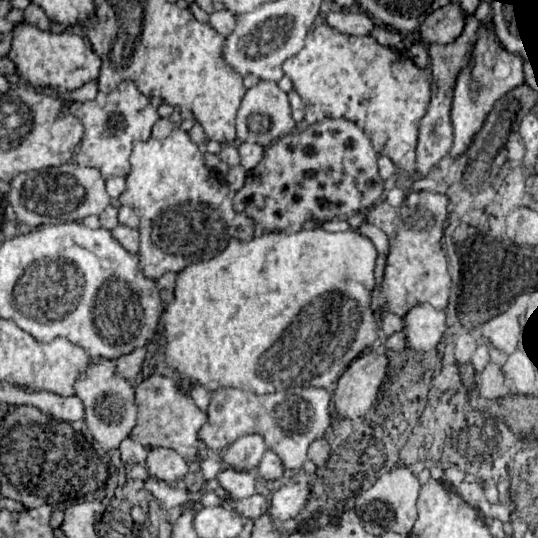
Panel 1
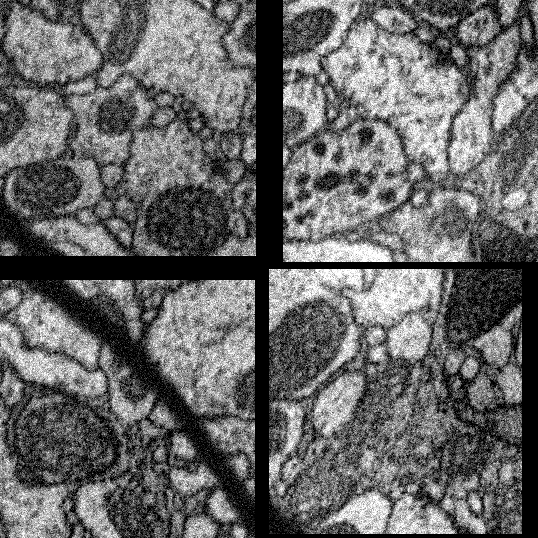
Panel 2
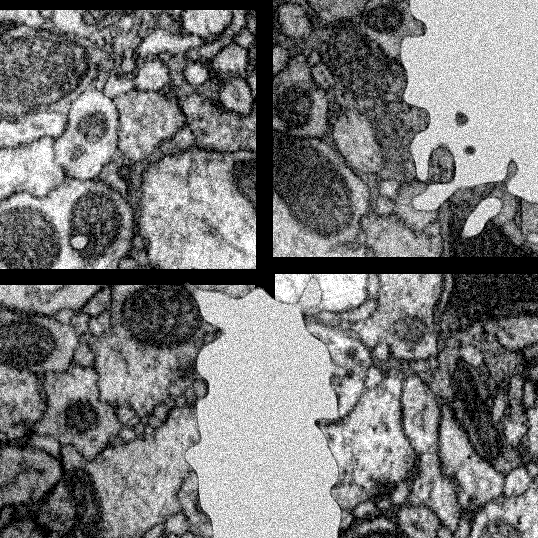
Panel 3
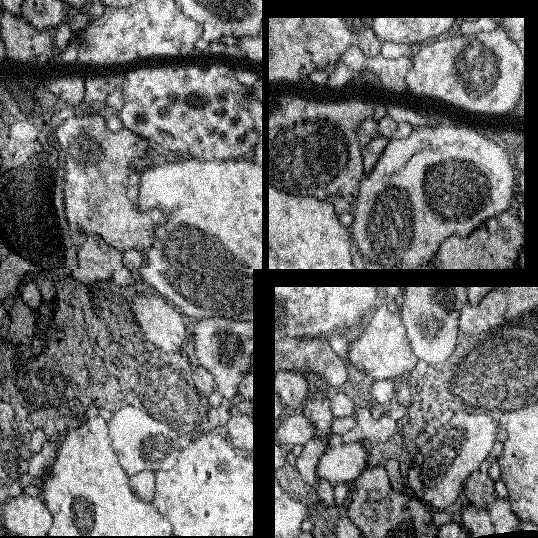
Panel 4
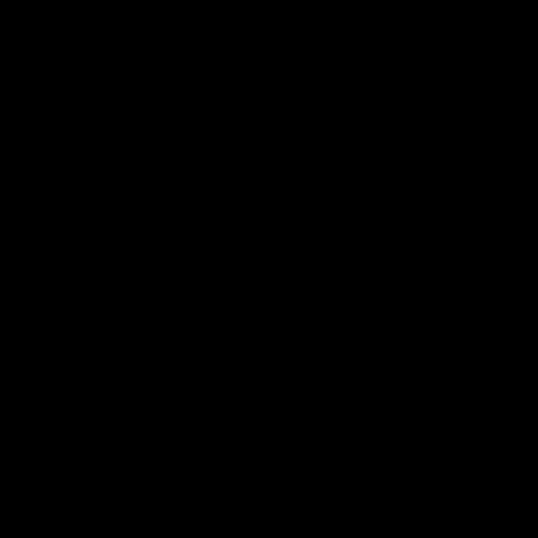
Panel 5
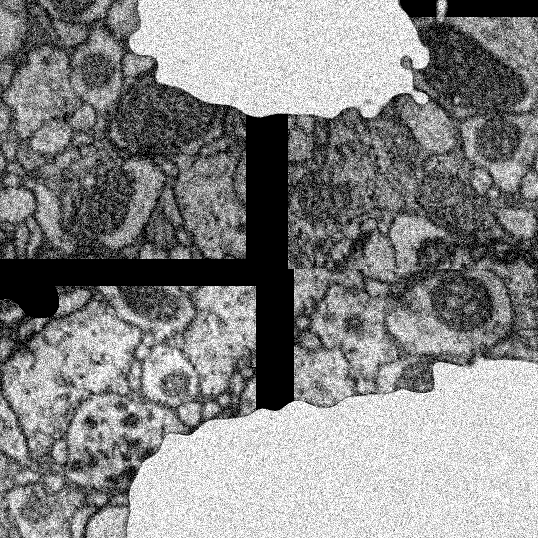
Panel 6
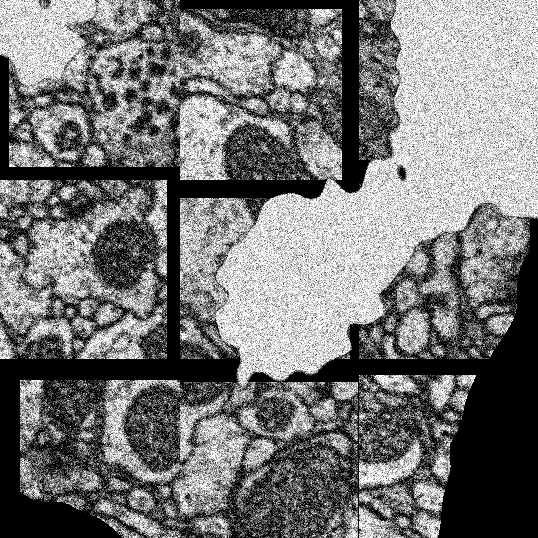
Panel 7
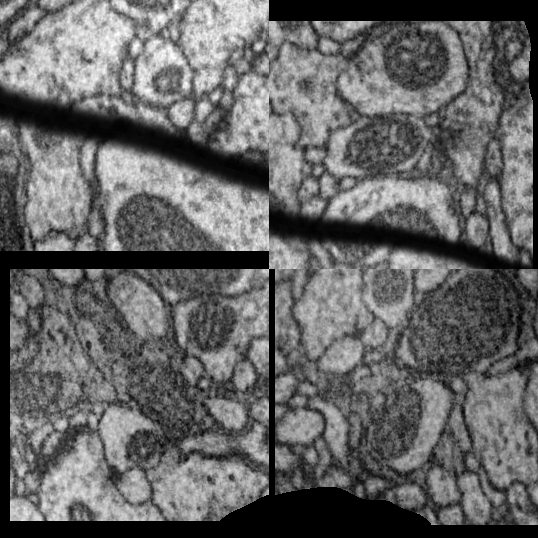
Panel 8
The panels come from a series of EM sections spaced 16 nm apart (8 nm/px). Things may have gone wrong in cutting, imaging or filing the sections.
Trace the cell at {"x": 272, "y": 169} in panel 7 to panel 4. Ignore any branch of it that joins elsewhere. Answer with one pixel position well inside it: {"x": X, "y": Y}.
{"x": 245, "y": 243}

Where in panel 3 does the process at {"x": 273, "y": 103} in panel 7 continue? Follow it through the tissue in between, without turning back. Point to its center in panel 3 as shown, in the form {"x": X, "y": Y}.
{"x": 384, "y": 206}

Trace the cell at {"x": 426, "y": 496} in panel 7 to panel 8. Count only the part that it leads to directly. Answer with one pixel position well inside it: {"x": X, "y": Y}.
{"x": 444, "y": 489}

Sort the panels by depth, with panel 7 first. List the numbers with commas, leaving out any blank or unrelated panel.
7, 8, 6, 1, 3, 2, 4

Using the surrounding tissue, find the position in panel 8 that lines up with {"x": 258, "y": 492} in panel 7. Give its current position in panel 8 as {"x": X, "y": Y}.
{"x": 467, "y": 283}

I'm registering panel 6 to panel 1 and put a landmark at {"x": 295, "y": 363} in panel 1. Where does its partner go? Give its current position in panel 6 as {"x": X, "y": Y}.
{"x": 486, "y": 89}

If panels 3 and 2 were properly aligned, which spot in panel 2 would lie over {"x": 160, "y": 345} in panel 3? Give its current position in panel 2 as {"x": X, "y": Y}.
{"x": 190, "y": 190}

